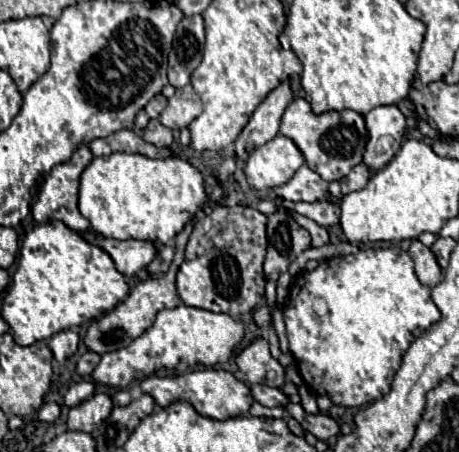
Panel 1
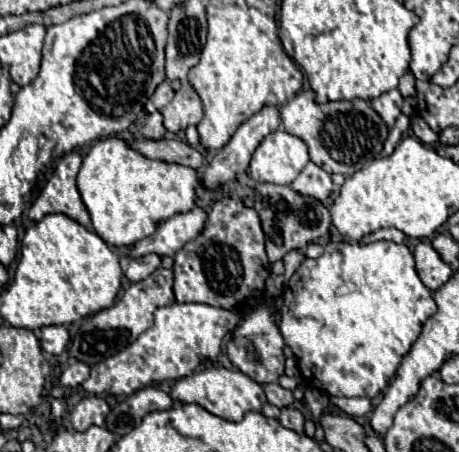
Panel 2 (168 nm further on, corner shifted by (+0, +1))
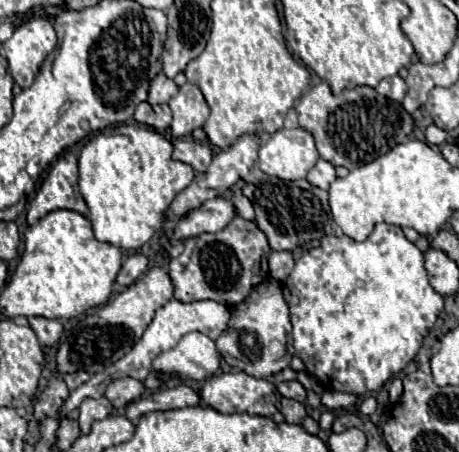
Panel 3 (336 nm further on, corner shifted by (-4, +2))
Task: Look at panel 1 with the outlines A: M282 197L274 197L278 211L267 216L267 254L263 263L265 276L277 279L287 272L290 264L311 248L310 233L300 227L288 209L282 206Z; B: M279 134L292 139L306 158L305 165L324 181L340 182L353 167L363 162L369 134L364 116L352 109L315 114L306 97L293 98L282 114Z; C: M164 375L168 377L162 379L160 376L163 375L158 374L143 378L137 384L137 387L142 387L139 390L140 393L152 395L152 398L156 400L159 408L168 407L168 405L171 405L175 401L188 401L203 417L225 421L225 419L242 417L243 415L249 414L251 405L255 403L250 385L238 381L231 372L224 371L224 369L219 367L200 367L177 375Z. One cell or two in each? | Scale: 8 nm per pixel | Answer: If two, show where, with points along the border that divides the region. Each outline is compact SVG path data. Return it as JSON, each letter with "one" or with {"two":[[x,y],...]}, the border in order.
{"A":"one","B":"one","C":"one"}

